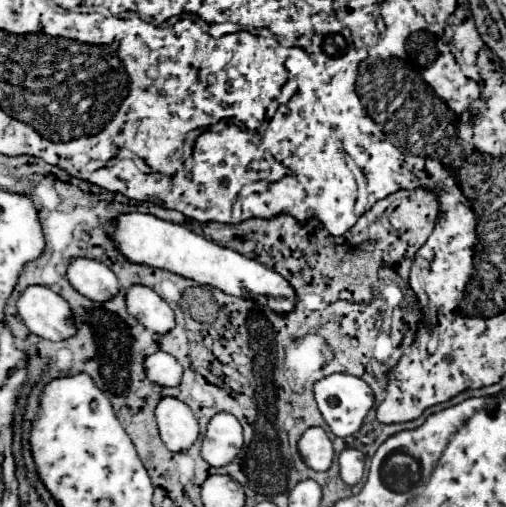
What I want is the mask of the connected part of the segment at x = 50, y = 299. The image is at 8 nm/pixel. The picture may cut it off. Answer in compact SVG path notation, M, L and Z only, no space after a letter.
M29 286L17 300L17 312L29 332L41 338L57 342L75 334L71 308L47 286Z

